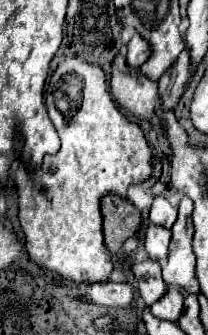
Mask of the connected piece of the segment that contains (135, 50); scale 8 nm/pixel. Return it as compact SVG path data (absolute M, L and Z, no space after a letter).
M134 34L128 44L128 64L134 68L140 68L148 60L150 52L152 52L152 48L150 48L148 40L142 38L140 34Z

